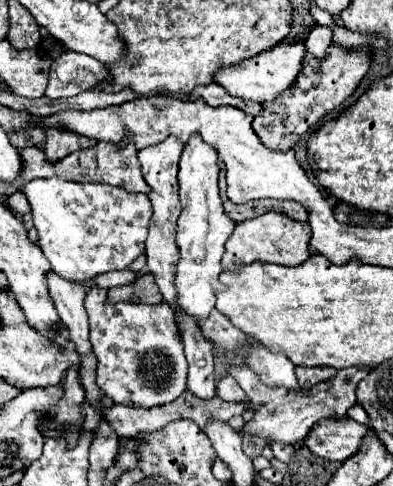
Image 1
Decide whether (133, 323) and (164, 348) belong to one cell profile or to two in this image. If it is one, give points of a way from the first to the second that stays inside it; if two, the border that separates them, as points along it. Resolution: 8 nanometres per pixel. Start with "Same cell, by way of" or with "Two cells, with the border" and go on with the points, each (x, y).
Same cell, by way of (146, 323)

